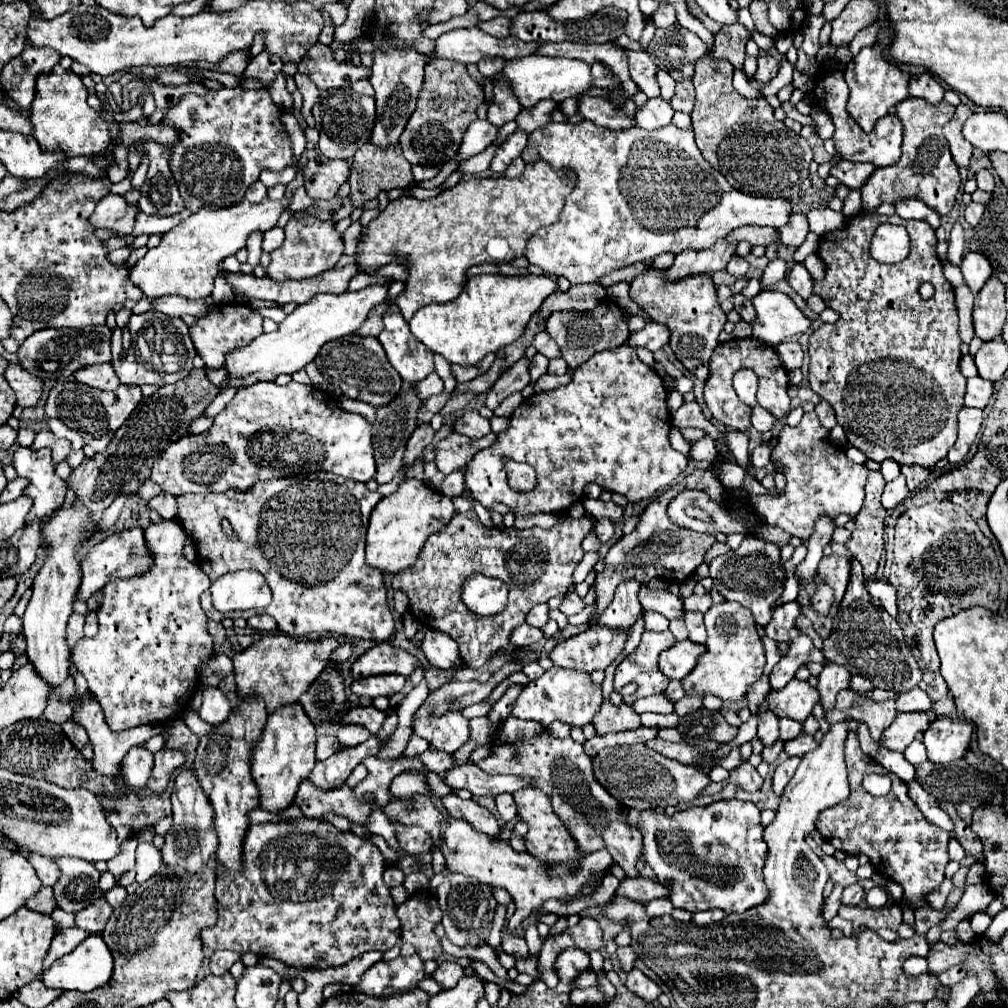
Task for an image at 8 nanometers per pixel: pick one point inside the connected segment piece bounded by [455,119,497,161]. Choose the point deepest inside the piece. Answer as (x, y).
(480, 135)

